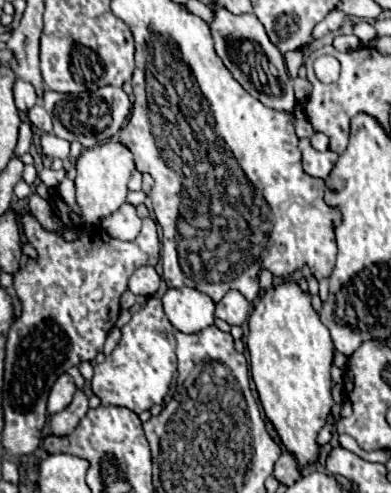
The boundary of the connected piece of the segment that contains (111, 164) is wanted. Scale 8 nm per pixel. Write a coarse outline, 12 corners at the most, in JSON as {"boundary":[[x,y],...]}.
{"boundary":[[119,141],[85,149],[75,193],[97,227],[127,197],[133,155]]}

